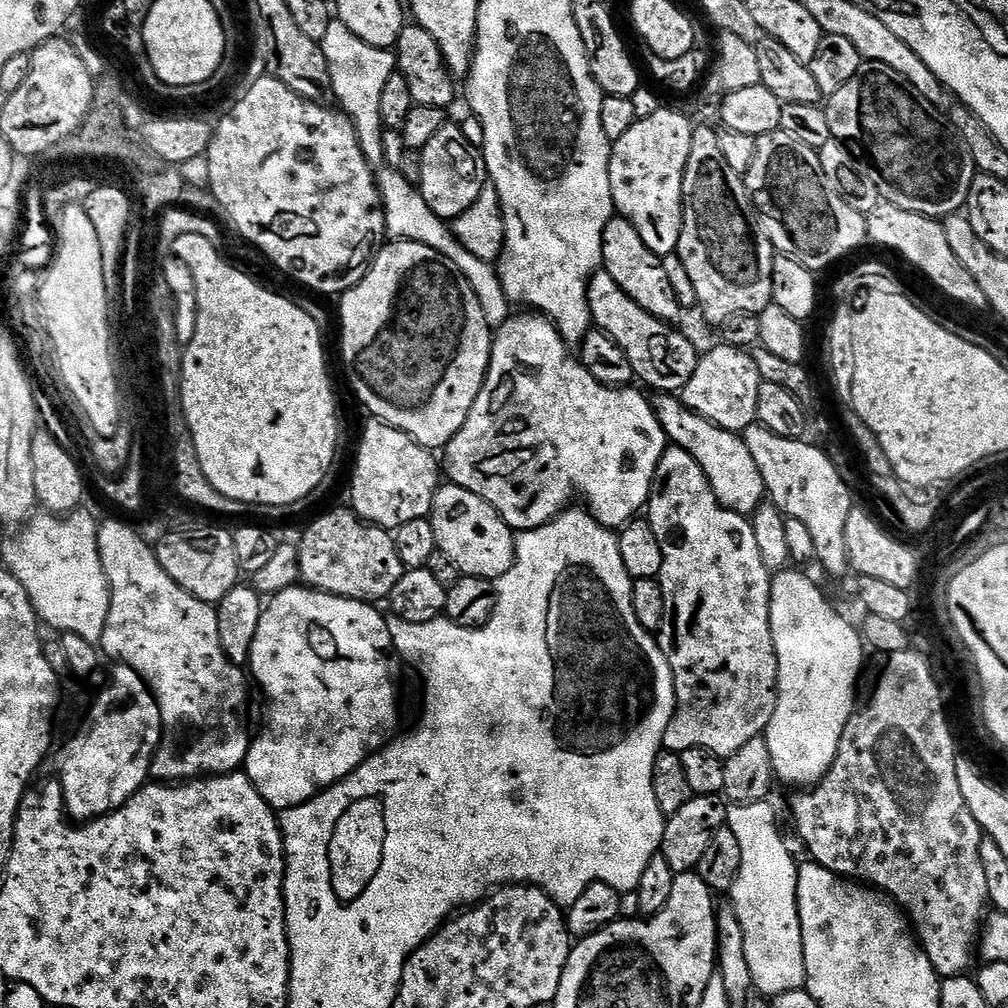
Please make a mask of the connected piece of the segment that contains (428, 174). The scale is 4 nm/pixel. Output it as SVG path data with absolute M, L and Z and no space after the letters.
M445 123L430 138L430 142L426 142L420 152L420 169L420 193L426 198L430 210L434 210L434 214L441 218L462 215L478 198L479 192L485 189L486 169L481 149L466 142L462 130L455 123Z

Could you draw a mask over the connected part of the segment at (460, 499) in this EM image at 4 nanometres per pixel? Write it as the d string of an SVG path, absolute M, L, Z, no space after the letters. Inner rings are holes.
M451 482L441 483L434 494L430 519L437 549L454 562L461 574L495 582L510 570L516 557L514 529L478 494L470 494L470 490Z

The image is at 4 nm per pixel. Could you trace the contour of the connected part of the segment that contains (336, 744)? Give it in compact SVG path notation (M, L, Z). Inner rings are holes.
M307 586L287 588L267 601L258 622L260 632L254 634L250 669L268 695L268 728L251 741L250 775L253 786L272 809L298 806L353 775L373 747L372 735L377 732L387 737L395 726L396 675L401 665L393 652L385 613L378 609L362 600L326 594Z

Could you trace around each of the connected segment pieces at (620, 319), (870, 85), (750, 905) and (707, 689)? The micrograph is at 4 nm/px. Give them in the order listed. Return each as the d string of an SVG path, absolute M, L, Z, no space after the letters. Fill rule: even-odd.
M597 270L588 277L588 313L599 331L618 342L622 354L626 354L630 362L633 377L641 380L639 383L645 389L653 388L651 391L656 394L683 393L686 382L690 382L690 374L694 374L698 366L700 356L676 326L646 314L646 310L642 310L634 298L622 291L614 278L610 278L610 274L603 270Z
M873 60L861 63L858 74L854 74L838 94L827 97L824 108L832 139L845 144L850 154L866 166L868 176L878 186L881 201L914 214L947 218L967 205L974 169L972 159L955 131L941 117L940 121L936 112L937 109L926 103L898 70L890 70L890 66L882 66L882 62Z
M767 799L752 804L732 804L726 812L726 826L734 830L734 838L738 838L738 846L742 850L742 866L738 870L738 878L730 893L730 904L735 908L736 917L742 926L746 942L746 962L750 966L753 985L757 989L768 988L769 997L775 998L804 988L808 975L804 965L802 926L798 918L796 901L798 860L788 853L788 848L776 829L776 812L769 804Z
M675 446L665 448L662 458L658 462L656 483L651 496L648 497L646 519L649 526L654 530L654 538L658 538L658 546L662 546L662 570L658 579L662 586L666 610L664 611L664 624L658 633L658 643L660 649L664 651L664 657L668 660L674 678L674 690L676 691L675 705L662 728L663 747L667 751L677 754L691 748L701 748L714 753L718 757L727 758L734 754L736 750L741 749L746 742L750 742L751 739L758 736L756 723L759 722L760 715L762 715L762 720L766 709L774 700L776 647L772 641L772 627L770 626L770 590L772 589L773 573L769 572L766 562L762 562L762 554L758 551L758 541L754 538L751 523L745 517L726 510L716 501L706 474L702 474L702 466L698 466L698 462L694 462L694 458L690 458L690 454L686 454L686 450Z

